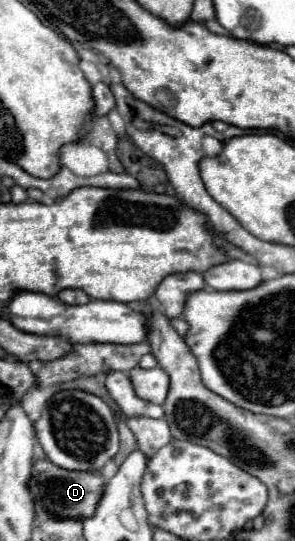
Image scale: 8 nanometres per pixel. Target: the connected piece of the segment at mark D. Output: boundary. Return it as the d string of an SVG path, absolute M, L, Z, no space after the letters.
M35 459L33 461L33 471L27 483L33 503L37 511L47 511L55 519L87 519L95 513L97 503L103 495L105 481L101 473L91 473L91 471L67 471L57 465L53 465L49 459Z

